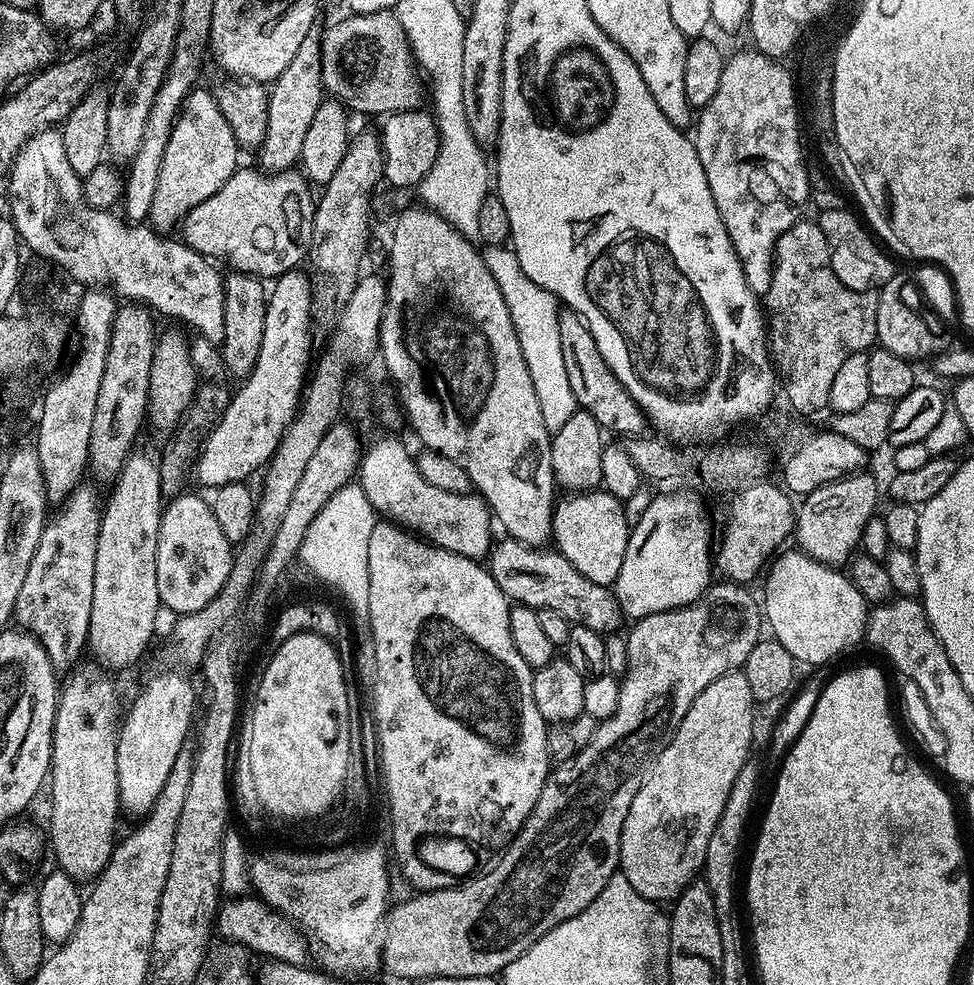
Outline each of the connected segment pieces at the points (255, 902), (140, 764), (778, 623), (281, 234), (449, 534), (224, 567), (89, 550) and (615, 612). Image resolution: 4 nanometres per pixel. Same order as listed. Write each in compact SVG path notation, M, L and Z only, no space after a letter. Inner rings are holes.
M245 894L225 899L219 905L214 917L214 928L217 933L220 931L226 939L242 944L254 952L261 952L261 957L298 965L303 965L307 961L304 959L308 956L309 945L306 943L304 933L287 916L269 908L255 895Z
M160 672L157 676L152 676L140 688L140 693L136 696L136 701L132 704L132 709L128 712L128 717L123 717L118 728L116 737L116 758L118 770L118 790L120 791L120 807L125 813L143 818L154 806L158 794L166 786L166 778L170 775L171 767L180 751L186 748L184 739L189 739L194 728L194 715L197 713L196 692L192 689L192 684L184 676L179 676L176 672Z
M790 548L779 553L771 561L765 578L764 600L762 596L762 612L765 623L767 627L769 624L773 639L786 647L792 659L797 663L801 665L824 664L850 646L865 639L868 602L854 587L847 575L839 569L819 563L817 560L810 559L803 552Z
M241 167L229 180L206 202L194 206L182 221L182 239L198 254L211 258L213 261L228 259L237 273L267 278L279 278L287 272L295 272L300 263L307 261L312 247L312 223L316 213L317 201L312 198L310 187L303 171L289 170L271 174L257 170L255 167Z
M380 436L372 440L363 449L358 469L358 481L363 499L370 502L370 506L385 521L399 524L401 528L425 539L430 544L450 550L454 554L462 554L471 560L483 561L493 547L492 528L494 520L490 515L487 504L476 494L457 494L438 490L438 486L430 486L424 475L420 473L417 461L408 454L408 448L396 436Z
M166 504L161 511L155 570L161 605L179 616L204 608L218 595L230 576L235 553L223 533L220 540L208 536L208 540L200 540L200 548L192 548L192 544L188 544L188 540L192 540L192 536L188 536L188 524L192 524L192 520L188 520L188 516L172 516L172 520L168 520L168 516L172 516L172 507Z
M88 482L74 489L45 523L38 550L34 550L30 571L18 594L15 623L36 637L52 660L52 667L60 674L72 671L79 661L76 659L80 651L85 651L88 643L90 606L94 598L94 558L101 511L101 497L100 500L96 497L95 490Z
M504 538L499 544L500 541L491 549L486 567L509 601L525 604L527 608L554 610L557 614L562 614L562 618L566 618L569 624L590 626L590 630L601 634L609 634L608 632L614 631L619 626L622 613L613 589L598 582L590 582L590 578L578 574L578 570L574 570L574 566L570 566L570 562L566 562L566 558L560 555L559 551L548 552L549 550L544 548L530 548L511 538Z

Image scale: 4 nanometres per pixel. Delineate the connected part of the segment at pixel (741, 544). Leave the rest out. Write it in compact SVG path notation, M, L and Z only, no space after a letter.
M772 482L742 490L731 497L728 517L724 520L724 533L719 533L714 548L714 568L725 581L747 585L756 575L765 571L766 565L785 547L784 539L793 535L797 509L793 497L783 487L775 488Z

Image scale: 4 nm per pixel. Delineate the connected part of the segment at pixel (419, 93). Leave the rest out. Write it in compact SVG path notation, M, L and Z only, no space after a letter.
M395 11L378 14L348 14L345 20L323 29L320 38L322 58L322 82L325 93L348 109L349 113L361 112L364 116L387 118L396 112L414 112L426 100L426 84L422 73L412 56L412 47L398 22Z

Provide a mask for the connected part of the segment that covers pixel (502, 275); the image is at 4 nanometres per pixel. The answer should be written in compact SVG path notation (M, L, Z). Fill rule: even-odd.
M488 246L483 249L482 255L486 262L486 270L490 270L490 274L494 276L494 282L498 284L498 290L502 292L502 298L506 302L506 310L510 312L510 322L514 324L522 348L522 358L526 360L530 382L534 384L534 394L538 398L542 422L548 427L549 433L554 434L560 428L556 422L556 404L548 386L550 380L566 378L566 370L554 370L566 368L566 362L562 362L562 346L558 343L560 312L557 310L555 297L528 277L526 270L522 270L516 253L509 247Z

